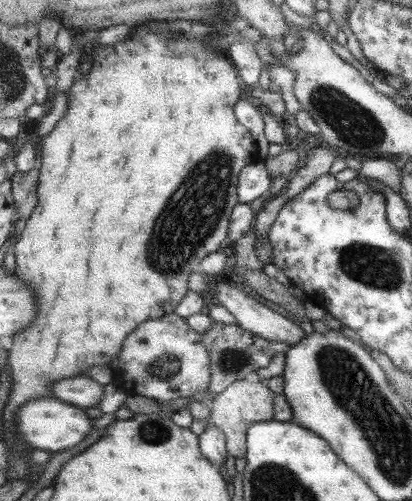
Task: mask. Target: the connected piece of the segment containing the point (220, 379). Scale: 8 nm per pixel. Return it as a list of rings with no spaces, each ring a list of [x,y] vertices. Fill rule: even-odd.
[[[211,322],[202,333],[207,341],[207,353],[211,353],[211,389],[206,389],[213,396],[219,395],[235,381],[243,380],[252,371],[265,367],[276,353],[285,352],[290,345],[287,342],[269,341],[267,338],[255,337],[254,334],[239,328],[237,325],[225,325]]]

